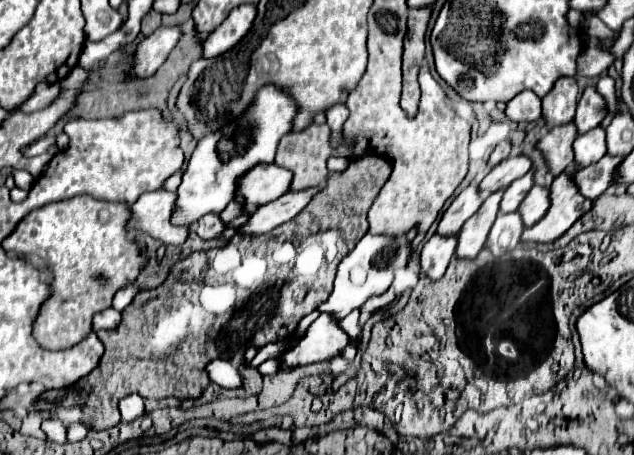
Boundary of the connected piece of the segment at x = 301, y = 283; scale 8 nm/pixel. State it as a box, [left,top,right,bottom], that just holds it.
[39,156,391,430]

